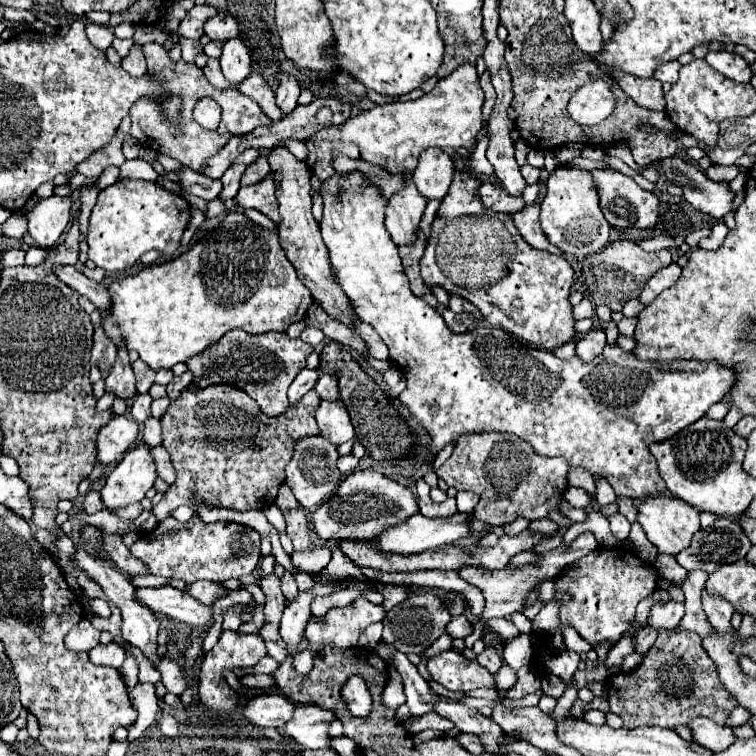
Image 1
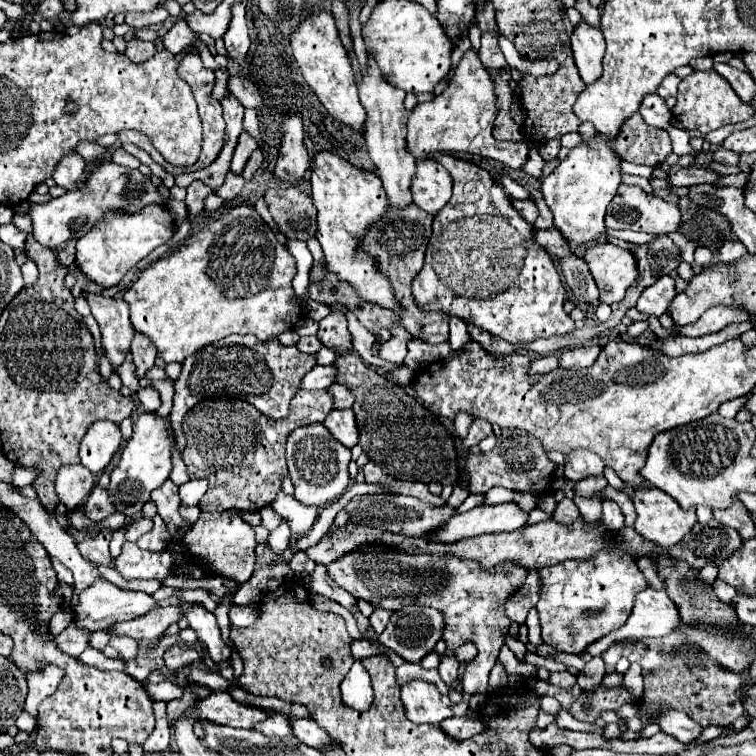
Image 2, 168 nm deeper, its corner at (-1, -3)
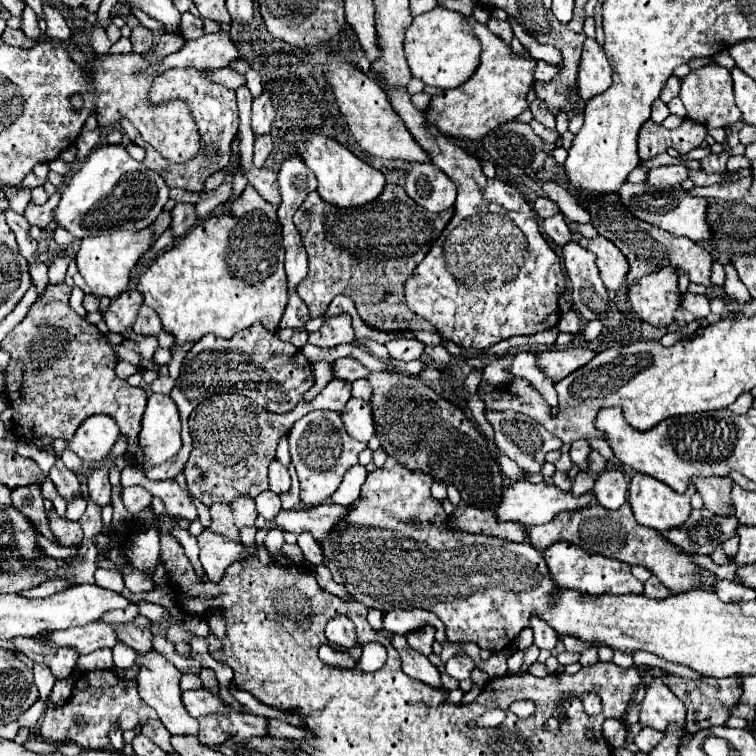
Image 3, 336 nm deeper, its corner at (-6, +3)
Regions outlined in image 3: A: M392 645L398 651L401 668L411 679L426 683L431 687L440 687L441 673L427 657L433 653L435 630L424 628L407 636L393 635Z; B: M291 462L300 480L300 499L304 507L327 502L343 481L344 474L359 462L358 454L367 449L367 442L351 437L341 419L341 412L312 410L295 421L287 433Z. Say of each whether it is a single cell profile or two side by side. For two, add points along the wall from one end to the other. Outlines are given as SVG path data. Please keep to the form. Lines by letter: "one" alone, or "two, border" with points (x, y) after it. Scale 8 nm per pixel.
A: two, border (405, 636), (404, 638), (409, 645), (426, 657)
B: one

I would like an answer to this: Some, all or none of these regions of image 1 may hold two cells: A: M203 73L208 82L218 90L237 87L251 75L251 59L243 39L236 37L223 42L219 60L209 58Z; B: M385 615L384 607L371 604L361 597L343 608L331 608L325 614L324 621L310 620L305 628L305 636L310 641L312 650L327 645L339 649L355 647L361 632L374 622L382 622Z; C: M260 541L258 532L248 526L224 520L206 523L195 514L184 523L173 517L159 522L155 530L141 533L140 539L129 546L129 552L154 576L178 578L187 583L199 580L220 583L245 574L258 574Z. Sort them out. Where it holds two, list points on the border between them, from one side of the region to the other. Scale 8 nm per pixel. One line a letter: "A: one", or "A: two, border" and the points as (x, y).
A: two, border (219, 60), (218, 65), (221, 72), (233, 86)
B: one
C: one

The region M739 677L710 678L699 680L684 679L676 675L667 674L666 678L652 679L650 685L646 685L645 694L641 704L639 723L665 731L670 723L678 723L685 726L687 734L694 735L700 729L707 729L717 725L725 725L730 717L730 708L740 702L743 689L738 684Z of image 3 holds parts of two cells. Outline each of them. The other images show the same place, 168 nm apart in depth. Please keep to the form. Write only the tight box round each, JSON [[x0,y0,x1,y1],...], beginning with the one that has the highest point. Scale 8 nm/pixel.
[[663,674,743,735],[639,678,686,732]]

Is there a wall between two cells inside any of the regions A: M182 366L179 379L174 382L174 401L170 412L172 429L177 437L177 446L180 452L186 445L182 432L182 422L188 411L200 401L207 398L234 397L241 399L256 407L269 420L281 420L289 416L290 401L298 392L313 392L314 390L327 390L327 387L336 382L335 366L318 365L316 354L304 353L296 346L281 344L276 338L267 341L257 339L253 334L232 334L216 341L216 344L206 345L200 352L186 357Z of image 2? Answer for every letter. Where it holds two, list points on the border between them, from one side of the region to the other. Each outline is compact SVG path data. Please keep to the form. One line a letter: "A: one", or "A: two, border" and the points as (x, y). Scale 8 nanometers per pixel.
A: two, border (316, 364), (300, 379), (298, 384), (300, 391)

